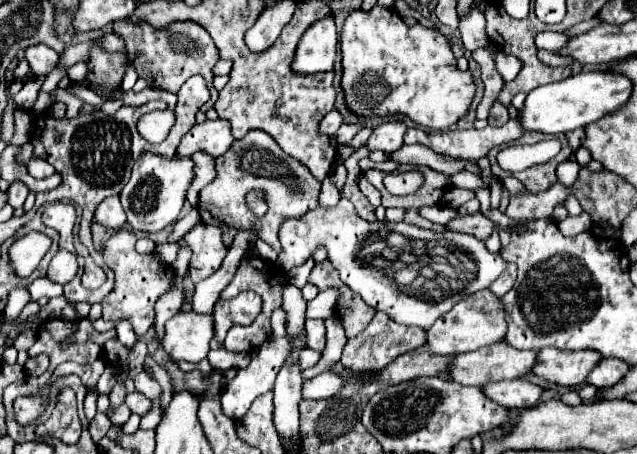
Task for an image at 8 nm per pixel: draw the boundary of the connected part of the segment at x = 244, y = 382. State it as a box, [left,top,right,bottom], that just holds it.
[221,336,289,420]

